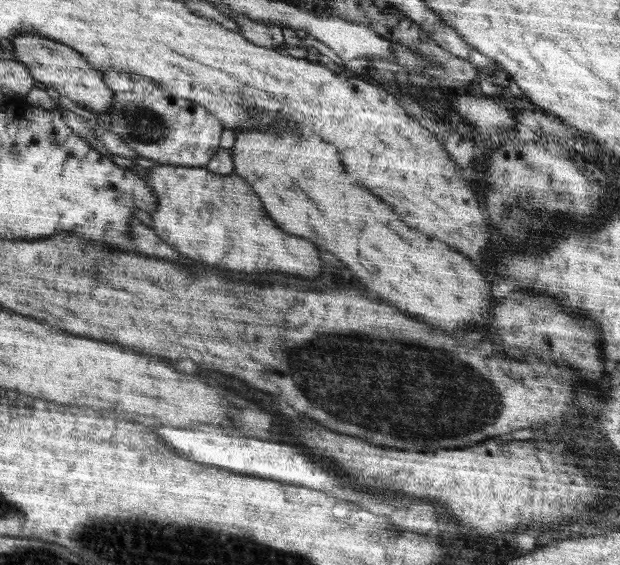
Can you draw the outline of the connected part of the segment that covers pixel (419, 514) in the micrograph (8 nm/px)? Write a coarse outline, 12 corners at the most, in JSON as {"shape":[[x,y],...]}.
{"shape":[[411,503],[387,518],[399,531],[435,529],[439,511],[431,503]]}

